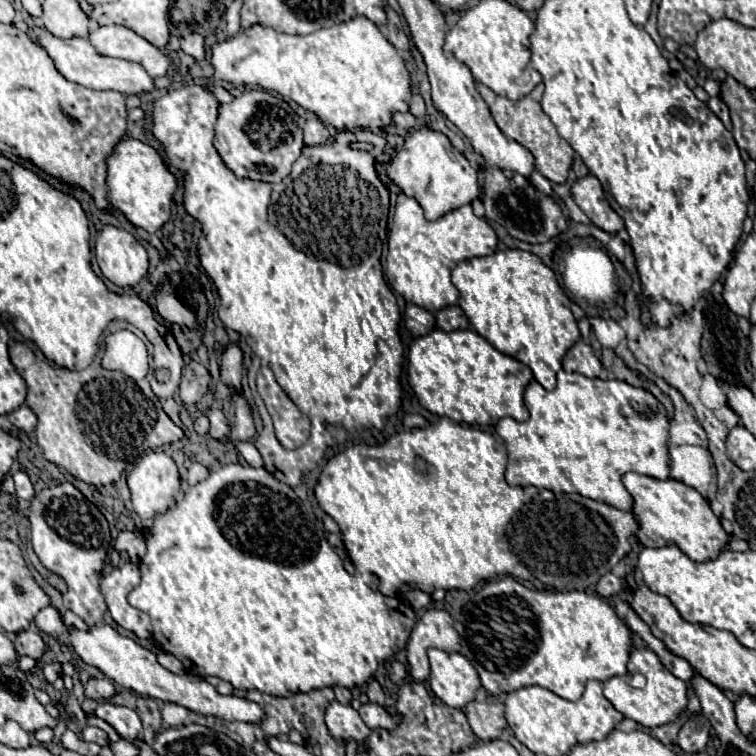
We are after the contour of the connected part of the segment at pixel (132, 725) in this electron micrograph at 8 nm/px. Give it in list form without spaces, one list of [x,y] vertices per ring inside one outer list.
[[[101,702],[95,710],[95,716],[105,720],[107,724],[111,724],[117,730],[117,734],[125,740],[135,740],[141,732],[141,720],[139,720],[137,712],[131,708],[117,706],[111,702]]]

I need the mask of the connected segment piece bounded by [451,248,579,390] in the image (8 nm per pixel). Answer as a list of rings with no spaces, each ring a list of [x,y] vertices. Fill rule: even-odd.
[[[497,250],[483,258],[469,258],[457,264],[451,272],[451,280],[459,290],[459,306],[469,318],[471,328],[481,334],[487,342],[491,342],[499,352],[523,362],[531,368],[535,380],[545,388],[555,388],[555,374],[561,368],[561,360],[565,352],[579,340],[577,322],[571,310],[565,304],[567,294],[557,282],[557,276],[551,268],[547,268],[541,258],[523,250]]]

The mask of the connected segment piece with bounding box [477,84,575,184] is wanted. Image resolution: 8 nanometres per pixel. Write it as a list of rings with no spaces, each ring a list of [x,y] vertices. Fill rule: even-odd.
[[[477,84],[477,90],[479,94],[483,96],[483,100],[487,102],[493,118],[495,118],[495,124],[499,126],[499,130],[513,142],[521,144],[523,148],[527,148],[531,154],[533,154],[533,166],[539,174],[543,174],[547,180],[551,180],[553,184],[563,184],[567,174],[569,174],[569,168],[571,168],[571,162],[573,162],[573,148],[557,134],[553,122],[549,120],[549,116],[541,110],[541,94],[543,94],[543,84],[535,86],[535,90],[517,100],[517,102],[511,102],[507,98],[501,98],[497,96],[493,90],[485,88],[483,84]]]

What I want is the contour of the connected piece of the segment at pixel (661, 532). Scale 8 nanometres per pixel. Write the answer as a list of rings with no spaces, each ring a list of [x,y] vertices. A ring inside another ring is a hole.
[[[627,472],[623,484],[633,498],[633,516],[639,524],[637,538],[643,546],[661,548],[675,544],[695,562],[711,560],[725,548],[729,534],[721,528],[719,516],[711,512],[709,502],[695,488],[673,478],[659,480],[637,472]]]

